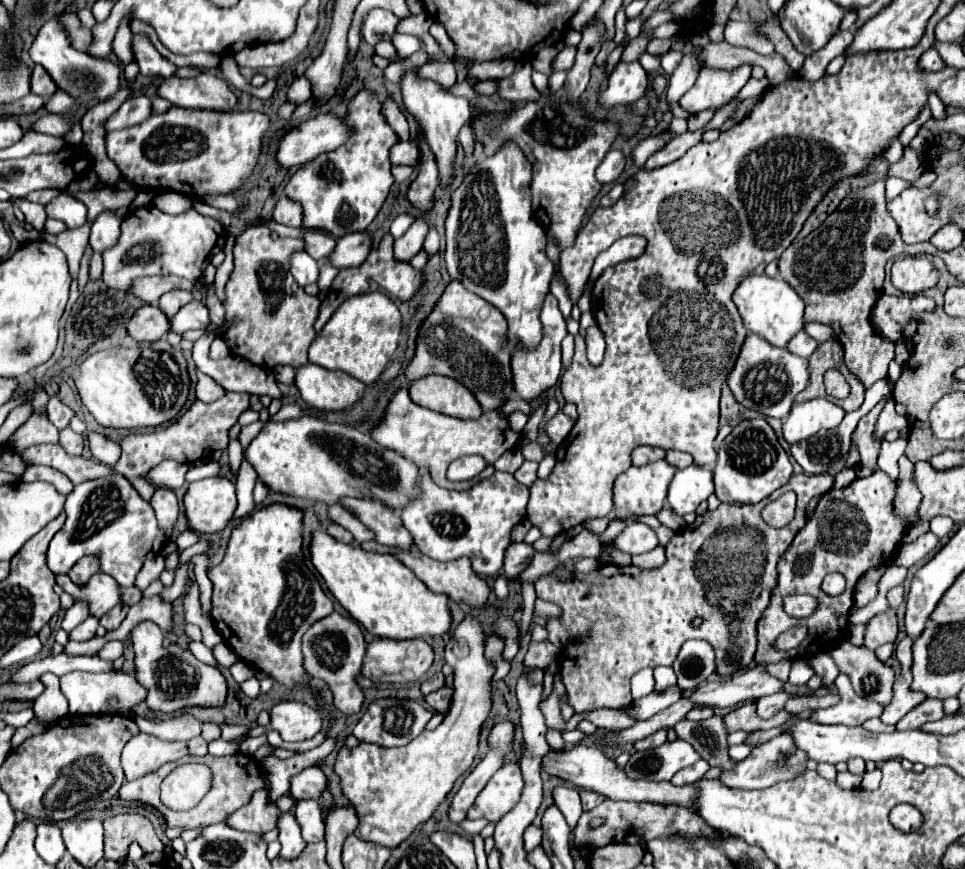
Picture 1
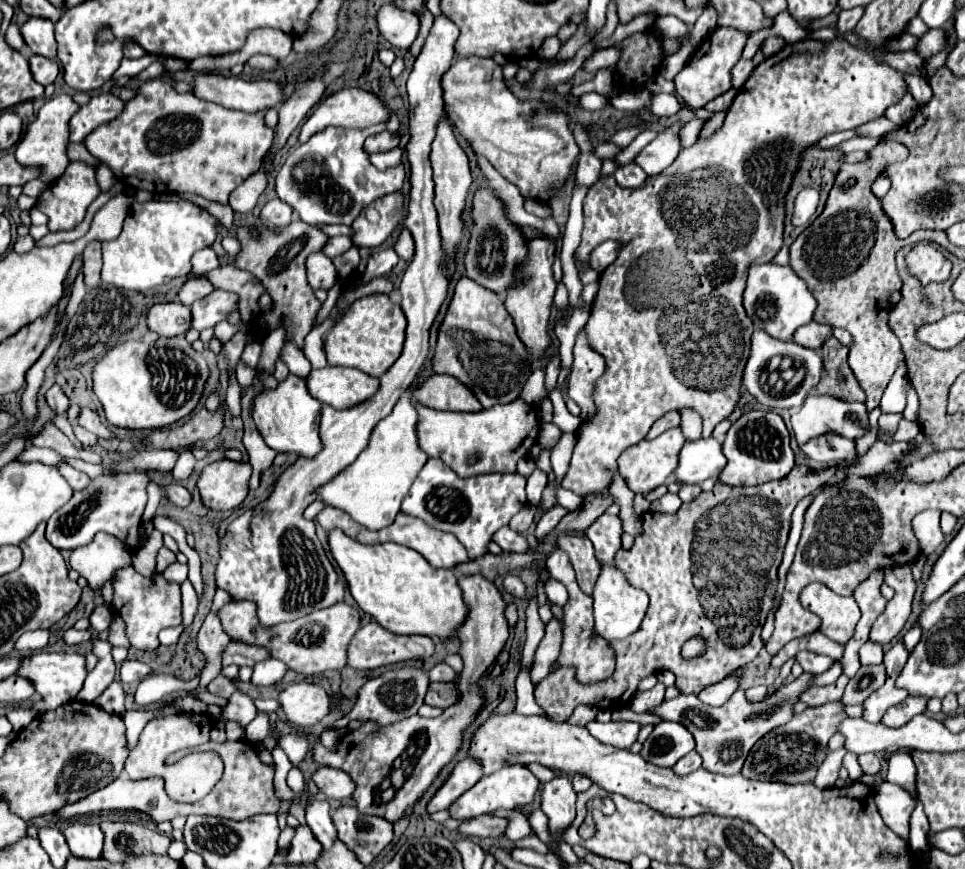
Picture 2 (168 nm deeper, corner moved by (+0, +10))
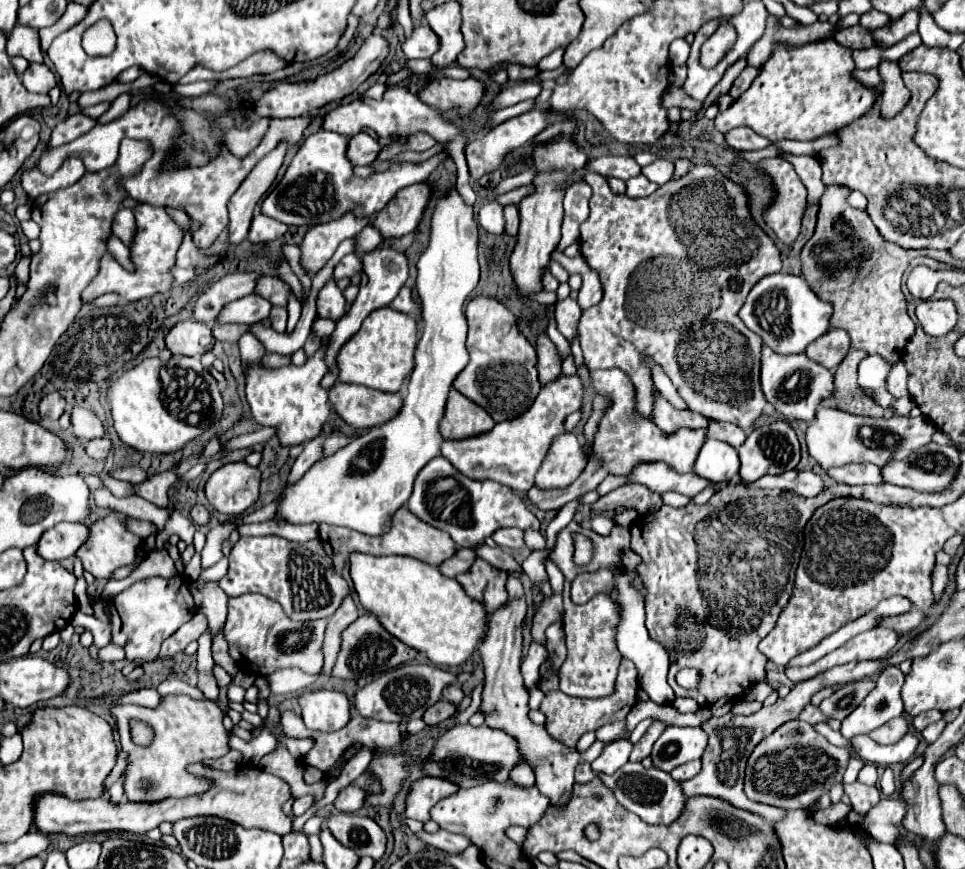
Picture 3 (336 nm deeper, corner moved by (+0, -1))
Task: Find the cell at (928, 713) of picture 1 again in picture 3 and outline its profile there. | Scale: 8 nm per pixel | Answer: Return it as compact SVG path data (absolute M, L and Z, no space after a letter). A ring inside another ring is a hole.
M896 717L896 719L884 723L882 727L878 727L876 731L872 731L870 737L876 743L880 743L880 745L892 745L892 743L900 741L906 735L906 729L908 729L906 719L904 717Z

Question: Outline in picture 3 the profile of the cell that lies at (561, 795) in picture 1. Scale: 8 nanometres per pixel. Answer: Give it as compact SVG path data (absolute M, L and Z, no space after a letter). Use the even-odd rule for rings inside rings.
M528 765L514 767L510 779L512 779L516 785L524 785L524 787L532 787L532 785L534 785L534 773L532 773L532 769L530 769Z

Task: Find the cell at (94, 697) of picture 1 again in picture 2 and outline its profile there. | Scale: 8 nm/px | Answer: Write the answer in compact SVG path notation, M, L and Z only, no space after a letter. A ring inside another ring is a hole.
M40 652L40 654L34 654L30 658L24 658L18 674L28 678L34 684L36 692L46 700L46 704L50 704L50 708L58 708L64 702L76 700L78 692L84 686L88 670L86 670L86 658L82 654Z

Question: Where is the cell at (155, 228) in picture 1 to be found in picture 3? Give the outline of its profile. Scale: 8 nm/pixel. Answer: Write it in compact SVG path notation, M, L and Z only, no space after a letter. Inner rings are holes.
M140 203L134 207L134 215L136 215L138 229L136 229L136 237L134 237L134 247L130 249L130 257L136 263L138 271L130 273L122 265L118 265L112 255L104 255L98 277L82 293L84 305L92 303L96 297L100 297L104 293L118 293L126 301L138 301L144 297L152 297L154 293L168 291L172 287L174 277L170 275L170 269L174 267L174 257L182 243L184 231L170 219L170 215L164 211L164 207L152 207L152 205Z

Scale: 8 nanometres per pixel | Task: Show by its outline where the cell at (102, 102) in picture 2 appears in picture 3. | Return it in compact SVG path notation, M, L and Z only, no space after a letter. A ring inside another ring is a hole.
M74 113L70 117L66 117L64 121L60 121L54 129L52 129L52 135L48 139L48 145L50 147L60 147L60 145L66 145L74 139L78 139L80 135L88 133L92 127L96 125L94 119L82 115L82 113Z

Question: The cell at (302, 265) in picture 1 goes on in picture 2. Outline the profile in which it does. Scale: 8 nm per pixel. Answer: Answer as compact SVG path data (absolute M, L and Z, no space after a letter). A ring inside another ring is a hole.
M322 252L308 256L306 268L308 268L308 284L312 288L324 288L324 290L332 288L336 280L336 268L328 256L324 256Z

